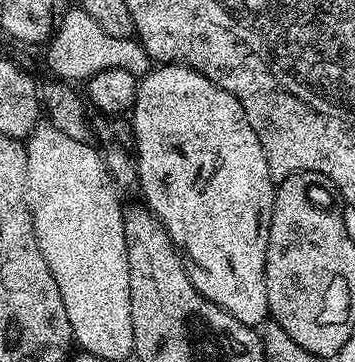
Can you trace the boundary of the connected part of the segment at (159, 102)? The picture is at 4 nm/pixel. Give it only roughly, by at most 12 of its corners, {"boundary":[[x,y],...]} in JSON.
{"boundary":[[138,80],[139,195],[197,293],[247,327],[277,183],[241,101]]}

